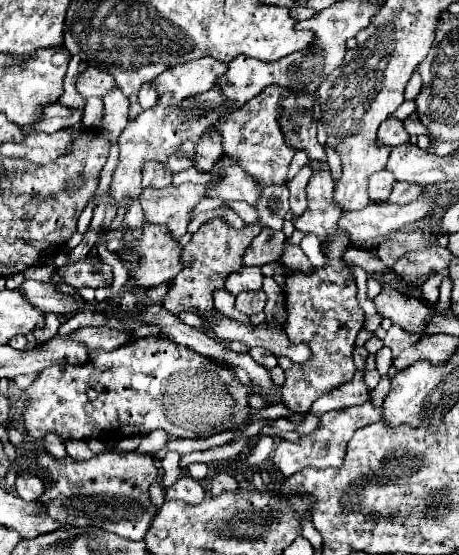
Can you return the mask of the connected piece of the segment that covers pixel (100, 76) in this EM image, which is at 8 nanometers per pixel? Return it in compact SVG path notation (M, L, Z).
M89 66L83 74L77 76L77 90L89 98L89 96L97 96L97 98L103 98L107 96L111 90L115 90L117 84L115 84L115 78L107 72L107 70L101 70L97 66Z

